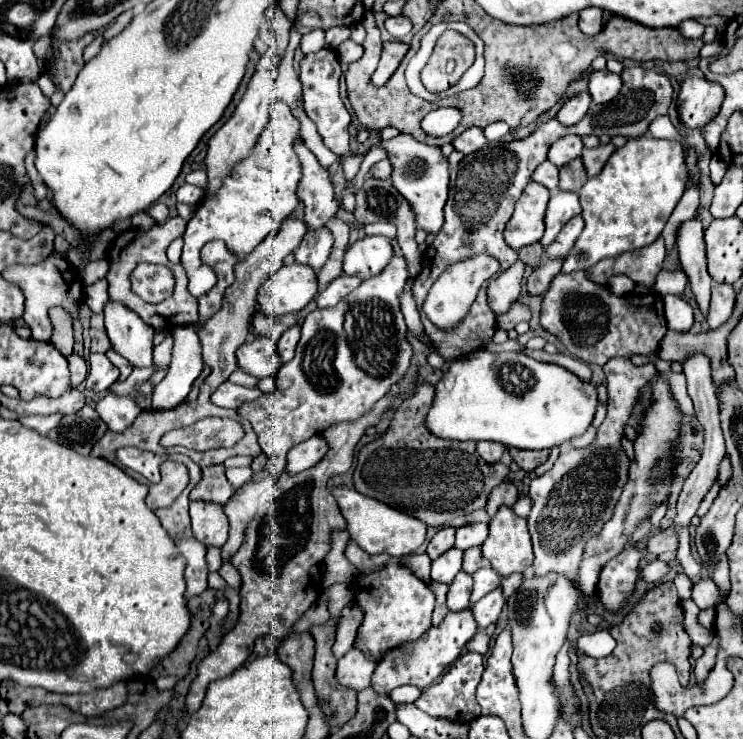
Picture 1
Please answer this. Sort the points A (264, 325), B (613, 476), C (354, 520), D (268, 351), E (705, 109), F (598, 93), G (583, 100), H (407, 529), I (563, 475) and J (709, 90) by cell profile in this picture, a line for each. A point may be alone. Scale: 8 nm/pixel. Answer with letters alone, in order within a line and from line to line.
A
B I
C H
D
E J
F
G

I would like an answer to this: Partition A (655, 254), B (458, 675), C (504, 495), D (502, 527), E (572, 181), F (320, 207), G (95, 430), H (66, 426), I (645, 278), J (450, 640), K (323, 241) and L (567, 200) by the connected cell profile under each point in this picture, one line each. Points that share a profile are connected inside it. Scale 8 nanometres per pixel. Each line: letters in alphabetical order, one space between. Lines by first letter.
A I
B
C
D
E
F
G H
J
K
L

